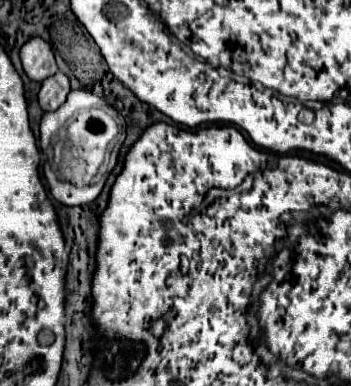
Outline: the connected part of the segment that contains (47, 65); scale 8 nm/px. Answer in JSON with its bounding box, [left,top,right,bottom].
[20,37,58,81]

